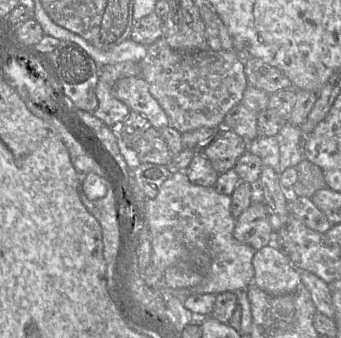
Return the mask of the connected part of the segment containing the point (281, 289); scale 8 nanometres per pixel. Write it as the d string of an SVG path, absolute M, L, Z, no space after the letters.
M276 245L257 250L252 259L253 284L271 295L285 295L301 284L298 269Z

